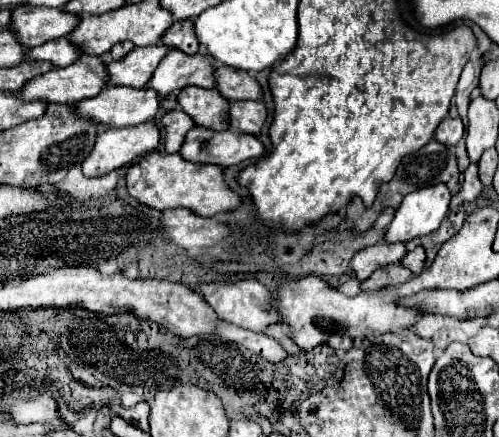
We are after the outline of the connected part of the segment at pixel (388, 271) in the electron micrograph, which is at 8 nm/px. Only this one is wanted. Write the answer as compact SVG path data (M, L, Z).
M393 263L389 267L377 269L365 283L361 283L361 289L375 291L375 289L383 289L383 287L397 287L397 285L403 285L409 277L411 277L409 269L405 269L399 263Z

